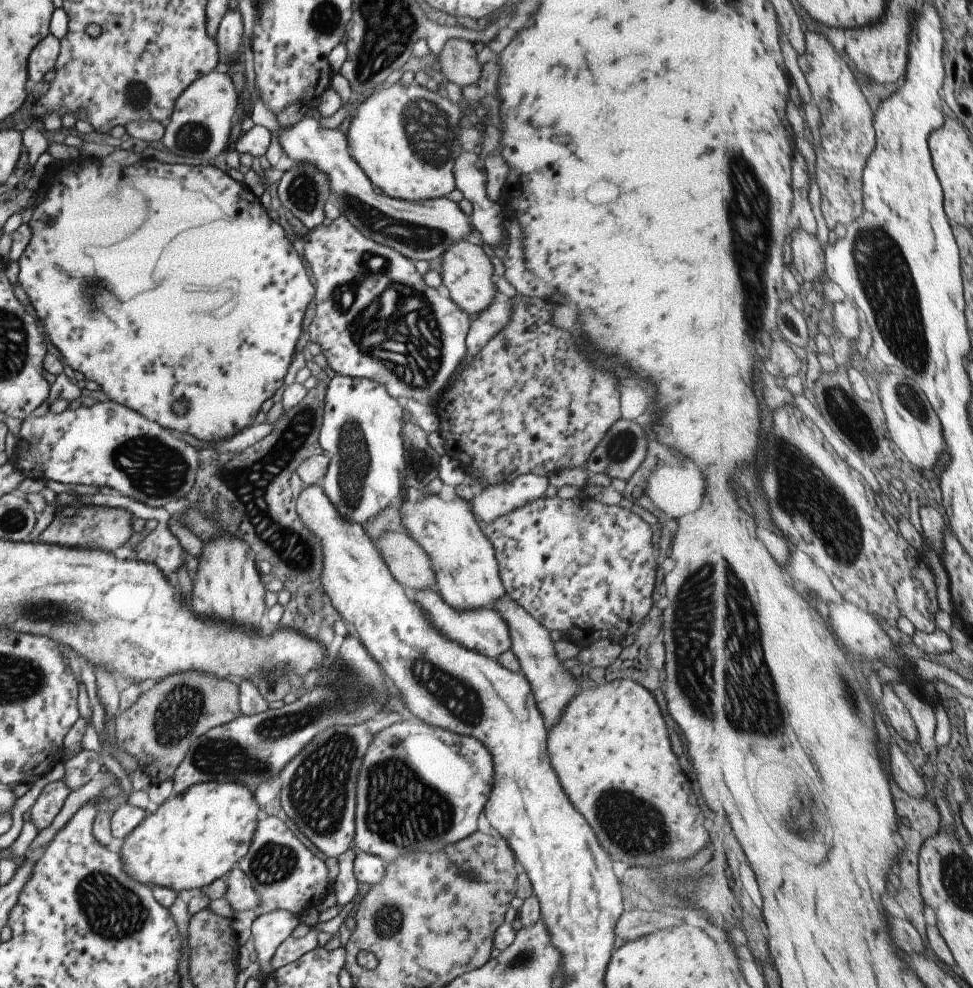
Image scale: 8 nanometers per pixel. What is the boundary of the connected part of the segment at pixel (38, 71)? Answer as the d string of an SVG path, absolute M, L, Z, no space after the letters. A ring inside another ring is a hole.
M46 36L30 54L28 60L28 78L32 82L42 82L44 76L54 68L59 56L60 41L54 36Z

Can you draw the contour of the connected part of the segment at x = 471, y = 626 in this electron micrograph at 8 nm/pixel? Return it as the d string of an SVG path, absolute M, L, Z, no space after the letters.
M435 588L428 590L414 591L414 600L418 602L420 608L424 608L428 620L450 640L458 642L460 646L475 650L488 656L488 658L497 659L500 654L504 654L511 649L512 639L510 638L510 630L508 623L498 610L492 607L480 608L480 610L458 610L456 606L448 606L448 602L444 600L442 594Z

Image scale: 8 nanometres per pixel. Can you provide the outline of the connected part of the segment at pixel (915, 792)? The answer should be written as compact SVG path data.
M890 738L890 741L892 741L892 746L889 747L892 778L914 798L928 801L928 786L924 780L924 771L918 771L918 768L912 764L912 760L908 758L908 754L898 746L894 739Z

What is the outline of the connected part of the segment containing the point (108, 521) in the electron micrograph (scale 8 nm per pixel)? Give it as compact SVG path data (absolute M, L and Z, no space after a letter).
M76 500L56 508L52 523L41 532L39 540L52 545L100 548L113 552L124 546L134 534L133 517L134 514L125 508L84 505L80 500Z

